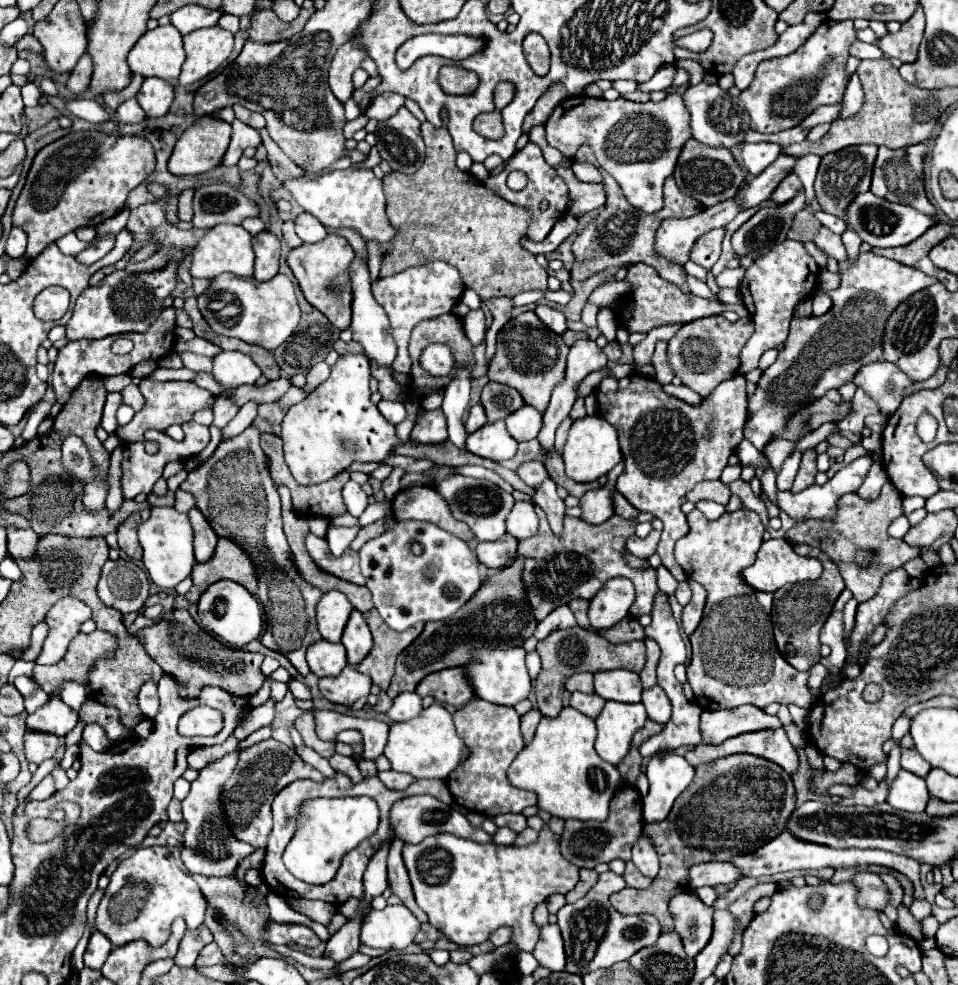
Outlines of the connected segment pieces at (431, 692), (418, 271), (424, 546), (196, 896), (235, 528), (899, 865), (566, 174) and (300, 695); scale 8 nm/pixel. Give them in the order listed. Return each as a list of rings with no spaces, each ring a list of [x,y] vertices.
[[[446,668],[434,674],[428,674],[418,686],[416,694],[432,696],[434,700],[442,704],[452,704],[452,706],[464,706],[474,698],[474,692],[468,684],[468,680],[462,674],[462,668]]]
[[[432,260],[428,264],[406,268],[404,272],[396,274],[396,276],[378,278],[372,284],[372,294],[374,294],[376,302],[388,314],[392,338],[398,346],[398,356],[394,360],[394,370],[396,372],[402,372],[402,374],[410,372],[412,360],[410,360],[410,354],[408,354],[408,340],[410,340],[412,328],[422,320],[438,318],[442,314],[448,314],[450,308],[462,296],[462,292],[464,292],[464,284],[462,284],[462,278],[460,278],[458,270],[452,264],[446,264],[442,260]]]
[[[404,520],[394,522],[392,528],[388,528],[382,536],[368,540],[360,548],[360,568],[362,576],[366,578],[366,588],[372,592],[374,608],[382,616],[382,620],[392,630],[408,630],[410,626],[418,622],[430,622],[430,620],[446,620],[452,616],[462,604],[474,596],[474,592],[480,588],[480,576],[478,576],[478,562],[470,550],[470,546],[460,540],[458,536],[442,530],[436,524],[430,522],[418,522],[418,520]]]
[[[164,846],[138,848],[132,856],[120,862],[110,876],[106,894],[98,906],[96,928],[104,932],[114,946],[122,946],[134,940],[146,940],[152,946],[164,944],[170,936],[174,918],[182,916],[190,930],[204,924],[208,904],[198,884],[176,864],[172,852]]]
[[[250,426],[234,440],[222,442],[212,458],[188,474],[180,488],[194,496],[198,510],[204,514],[204,518],[208,518],[218,536],[230,538],[250,556],[258,576],[256,596],[264,606],[266,624],[274,636],[276,650],[284,654],[302,676],[306,676],[310,672],[306,662],[306,648],[308,644],[322,638],[316,628],[314,612],[318,600],[322,598],[322,590],[306,582],[294,564],[282,530],[280,496],[264,458],[266,456],[260,448],[260,432]]]
[[[788,832],[776,836],[774,840],[766,842],[764,846],[760,846],[754,852],[742,854],[742,856],[734,856],[730,860],[730,864],[734,864],[742,876],[764,876],[764,874],[776,874],[776,872],[788,872],[788,870],[818,870],[824,866],[832,866],[832,868],[844,868],[844,866],[862,866],[862,864],[880,864],[886,868],[894,868],[897,872],[909,878],[914,885],[914,898],[925,898],[925,891],[920,882],[921,864],[915,860],[906,860],[906,856],[894,856],[892,852],[862,852],[862,850],[836,850],[836,848],[822,848],[820,844],[802,844],[802,840],[794,840]]]
[[[558,164],[554,166],[558,176],[566,182],[570,202],[568,202],[568,212],[572,216],[590,212],[592,208],[600,208],[605,204],[604,186],[599,183],[584,183],[574,175],[570,164]]]
[[[290,680],[290,682],[288,682],[288,688],[290,688],[290,692],[292,692],[298,700],[312,700],[310,690],[308,690],[300,680]]]

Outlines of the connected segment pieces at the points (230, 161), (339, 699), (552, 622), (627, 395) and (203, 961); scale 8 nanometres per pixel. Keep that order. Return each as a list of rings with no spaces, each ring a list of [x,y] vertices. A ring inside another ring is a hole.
[[[234,120],[234,122],[232,122],[232,128],[234,128],[234,130],[232,130],[230,146],[228,146],[228,150],[226,150],[224,158],[222,158],[222,164],[224,164],[224,166],[234,166],[234,164],[240,160],[244,148],[248,148],[248,146],[254,146],[254,148],[256,148],[256,146],[262,142],[258,130],[246,126],[246,124],[240,122],[240,120]]]
[[[346,666],[338,676],[320,678],[318,686],[322,696],[328,698],[330,702],[352,706],[358,698],[370,694],[372,680],[366,674],[358,672],[356,668]]]
[[[558,606],[554,612],[550,612],[538,626],[536,626],[536,632],[534,636],[538,640],[544,640],[550,632],[558,630],[558,628],[572,628],[576,626],[576,620],[574,620],[574,614],[568,606]]]
[[[630,374],[622,380],[618,378],[604,378],[596,390],[598,400],[598,412],[604,420],[608,420],[616,430],[620,438],[620,448],[626,458],[626,468],[616,480],[616,490],[640,512],[650,512],[654,518],[662,520],[662,540],[658,544],[658,556],[662,558],[662,566],[668,568],[668,572],[678,580],[686,580],[686,574],[682,572],[680,564],[674,560],[674,544],[682,536],[688,534],[688,522],[686,514],[680,510],[680,498],[686,496],[698,482],[702,480],[718,480],[724,466],[728,464],[728,456],[736,450],[736,446],[744,440],[744,424],[746,424],[746,378],[742,374],[736,374],[734,378],[722,382],[710,400],[702,400],[702,406],[694,408],[684,404],[678,398],[668,396],[662,386],[644,374]],[[710,430],[712,436],[706,438],[704,432]]]
[[[210,942],[208,946],[202,948],[202,952],[200,952],[198,960],[196,960],[196,966],[202,968],[202,966],[214,966],[214,964],[222,964],[222,962],[224,962],[222,950],[214,942]]]

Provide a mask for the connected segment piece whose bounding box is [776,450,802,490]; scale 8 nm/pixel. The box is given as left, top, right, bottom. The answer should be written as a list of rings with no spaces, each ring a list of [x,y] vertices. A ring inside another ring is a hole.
[[[794,450],[782,464],[780,472],[778,472],[778,478],[776,478],[776,488],[778,490],[790,490],[792,482],[794,482],[794,476],[798,472],[798,464],[800,464],[800,452]]]

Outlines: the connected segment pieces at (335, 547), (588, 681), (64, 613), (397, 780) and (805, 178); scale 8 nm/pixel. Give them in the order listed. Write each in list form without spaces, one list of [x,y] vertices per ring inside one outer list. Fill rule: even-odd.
[[[354,526],[354,528],[328,528],[326,540],[328,540],[328,546],[330,546],[332,554],[340,556],[350,546],[350,542],[356,538],[358,530],[360,530],[360,526]]]
[[[582,672],[582,674],[574,674],[566,680],[566,690],[568,692],[584,692],[584,694],[592,694],[594,692],[594,682],[592,682],[592,674],[590,672]]]
[[[58,600],[44,618],[44,622],[48,624],[48,636],[44,640],[42,652],[36,658],[36,664],[56,664],[58,660],[62,660],[70,640],[78,634],[80,624],[88,620],[90,614],[90,608],[82,604],[82,600]]]
[[[394,770],[380,772],[378,776],[380,776],[380,780],[382,780],[388,788],[392,788],[392,790],[404,790],[404,788],[408,788],[408,786],[414,782],[414,778],[412,778],[412,776],[398,774],[398,772],[394,772]]]
[[[804,156],[804,158],[798,158],[798,162],[794,166],[794,172],[800,176],[800,180],[804,184],[808,202],[814,198],[812,184],[814,184],[814,178],[816,178],[816,172],[818,172],[818,164],[820,164],[818,156]]]

